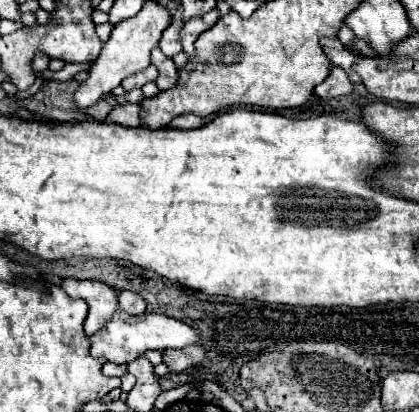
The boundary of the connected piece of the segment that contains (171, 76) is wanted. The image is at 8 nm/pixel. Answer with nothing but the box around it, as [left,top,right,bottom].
[152,48,178,90]

